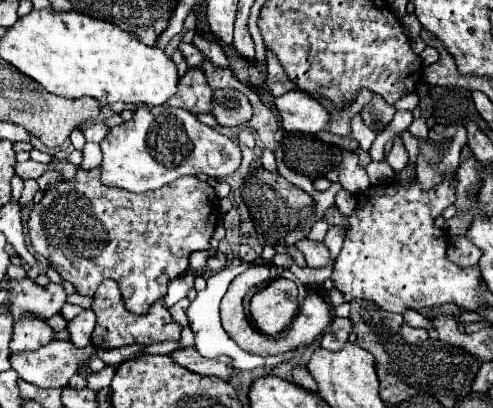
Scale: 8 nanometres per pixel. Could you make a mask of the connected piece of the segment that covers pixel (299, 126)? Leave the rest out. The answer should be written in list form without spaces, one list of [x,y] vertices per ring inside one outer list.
[[[289,91],[275,99],[275,107],[281,113],[281,123],[285,131],[319,133],[329,127],[329,113],[309,95],[299,91]]]

